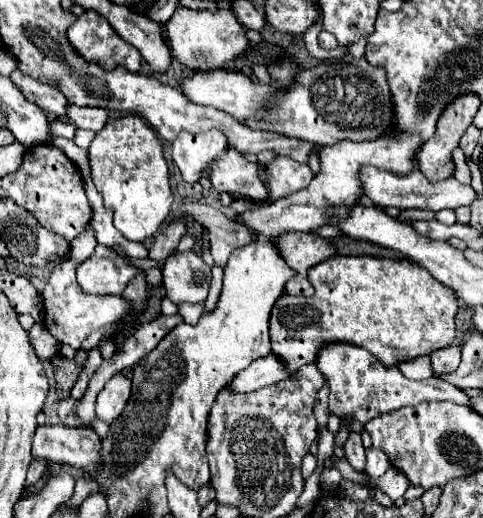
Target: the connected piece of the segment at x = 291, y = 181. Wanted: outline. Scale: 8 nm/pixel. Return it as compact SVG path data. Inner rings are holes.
M277 156L271 164L267 164L267 202L275 202L277 198L303 190L311 180L313 172L307 164L297 164L293 160L285 160L285 156Z

